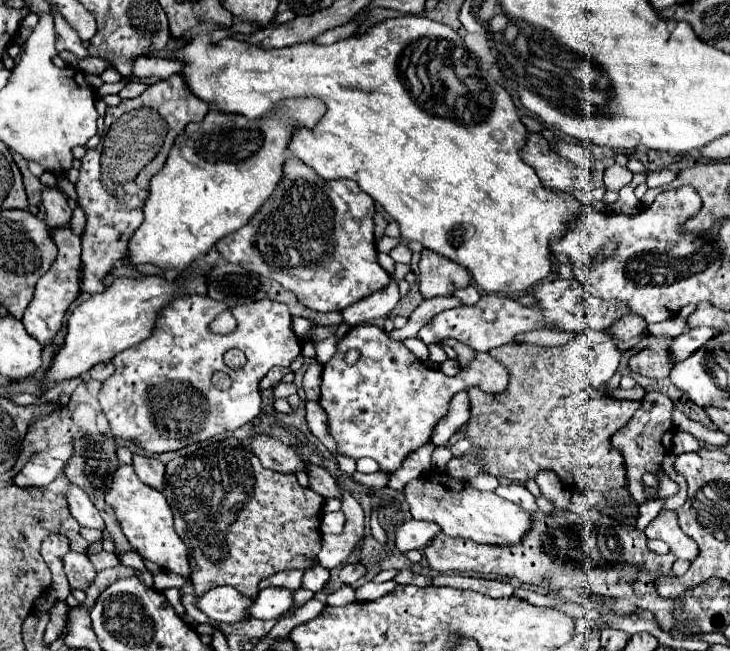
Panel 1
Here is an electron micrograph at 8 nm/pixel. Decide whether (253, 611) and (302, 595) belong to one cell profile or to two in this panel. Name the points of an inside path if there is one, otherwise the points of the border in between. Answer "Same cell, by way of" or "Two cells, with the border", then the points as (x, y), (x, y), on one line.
Two cells, with the border (281, 617), (282, 614), (287, 609), (289, 609), (289, 607), (291, 607), (291, 605), (293, 604), (293, 591)

